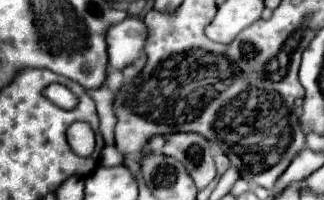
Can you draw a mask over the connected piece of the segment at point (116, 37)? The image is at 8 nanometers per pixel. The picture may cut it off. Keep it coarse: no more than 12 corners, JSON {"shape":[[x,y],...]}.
{"shape":[[126,18],[108,30],[110,66],[122,70],[144,54],[148,28]]}

